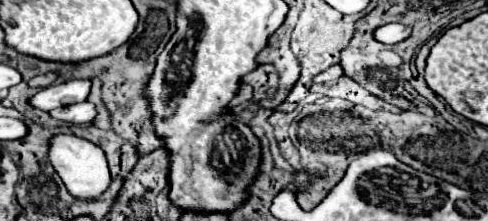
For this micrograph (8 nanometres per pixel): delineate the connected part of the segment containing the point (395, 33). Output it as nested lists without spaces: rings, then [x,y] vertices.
[[[392,22],[392,24],[378,26],[374,30],[374,40],[382,42],[382,44],[398,44],[404,38],[408,38],[408,34],[410,34],[410,28],[408,26],[398,24],[398,22]]]

